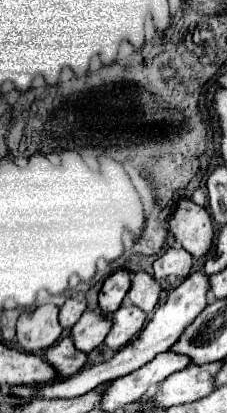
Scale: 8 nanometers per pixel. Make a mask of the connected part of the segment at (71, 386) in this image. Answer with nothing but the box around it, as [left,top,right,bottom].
[38,271,210,397]

